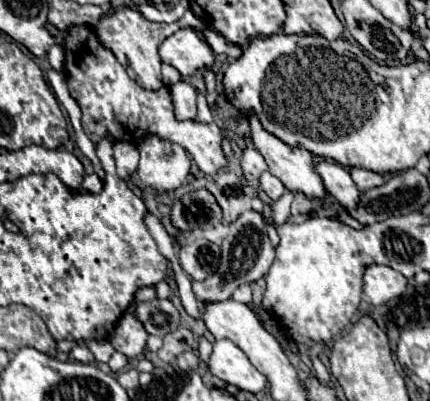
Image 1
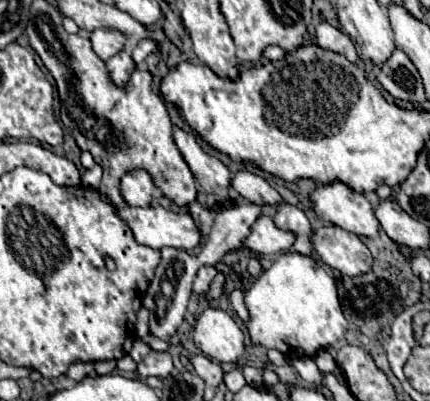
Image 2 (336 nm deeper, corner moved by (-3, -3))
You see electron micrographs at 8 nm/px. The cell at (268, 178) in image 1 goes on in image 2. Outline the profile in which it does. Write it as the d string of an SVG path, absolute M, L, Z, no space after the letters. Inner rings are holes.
M283 204L277 208L273 222L277 228L295 234L295 242L293 242L295 252L305 254L305 256L309 256L313 252L313 244L311 244L311 236L313 236L311 232L313 230L311 230L311 224L309 224L303 210L289 206L289 204Z

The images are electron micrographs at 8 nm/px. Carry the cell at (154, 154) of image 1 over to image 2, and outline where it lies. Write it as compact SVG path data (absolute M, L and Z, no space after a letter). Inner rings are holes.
M131 170L121 178L119 192L127 206L149 206L151 192L153 192L153 180L143 170Z

